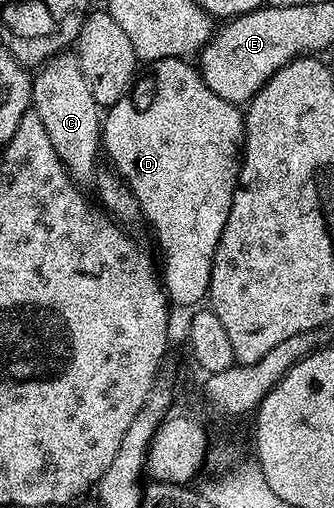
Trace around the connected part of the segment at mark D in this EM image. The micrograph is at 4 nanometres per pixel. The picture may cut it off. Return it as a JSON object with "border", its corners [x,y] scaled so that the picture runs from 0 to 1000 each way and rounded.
{"border":[[[497,112],[461,122],[464,136],[464,185],[452,201],[431,215],[413,215],[392,201],[389,189],[374,189],[344,207],[317,217],[302,238],[302,293],[323,309],[329,331],[341,333],[374,362],[398,376],[410,392],[416,411],[428,417],[437,441],[464,457],[476,482],[488,488],[488,522],[482,514],[482,559],[500,579],[500,591],[515,602],[584,600],[596,591],[617,587],[632,575],[632,535],[638,533],[638,502],[650,494],[650,478],[662,470],[662,455],[674,455],[674,431],[686,431],[686,407],[698,400],[698,376],[716,350],[716,327],[722,323],[722,287],[728,283],[728,232],[719,209],[662,195],[662,187],[638,187],[626,171],[611,163],[608,150],[596,146],[593,134],[569,118],[542,112]]]}

